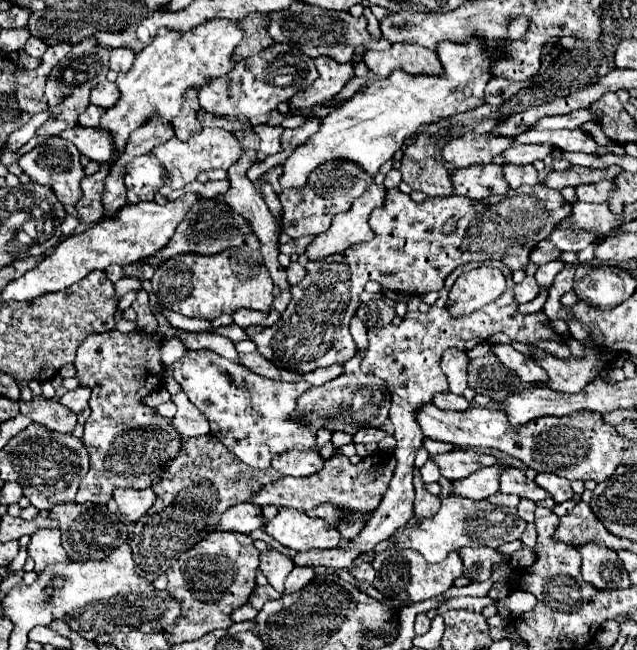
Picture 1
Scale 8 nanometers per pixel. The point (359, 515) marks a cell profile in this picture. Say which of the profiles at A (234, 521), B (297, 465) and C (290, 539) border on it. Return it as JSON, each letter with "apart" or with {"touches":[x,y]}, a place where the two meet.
{"A":{"touches":[256,504]},"B":{"touches":[306,476]},"C":{"touches":[293,508]}}

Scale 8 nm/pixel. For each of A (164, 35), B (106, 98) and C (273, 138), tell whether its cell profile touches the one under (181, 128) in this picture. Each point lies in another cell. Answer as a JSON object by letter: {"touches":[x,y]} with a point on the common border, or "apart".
{"A":{"touches":[182,101]},"B":"apart","C":"apart"}

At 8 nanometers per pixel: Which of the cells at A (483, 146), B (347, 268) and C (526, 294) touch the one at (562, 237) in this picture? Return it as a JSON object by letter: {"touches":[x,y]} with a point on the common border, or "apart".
{"A":"apart","B":{"touches":[550,232]},"C":"apart"}

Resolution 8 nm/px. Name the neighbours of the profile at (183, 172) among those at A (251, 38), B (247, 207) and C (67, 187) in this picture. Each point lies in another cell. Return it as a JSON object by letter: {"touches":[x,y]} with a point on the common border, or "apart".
{"A":"apart","B":{"touches":[241,148]},"C":"apart"}

